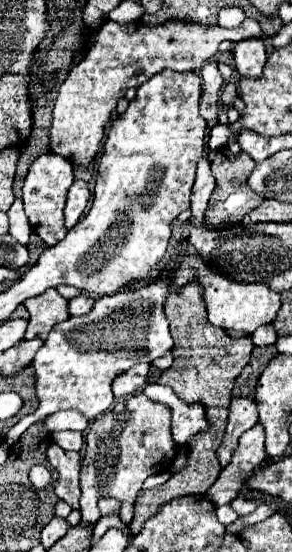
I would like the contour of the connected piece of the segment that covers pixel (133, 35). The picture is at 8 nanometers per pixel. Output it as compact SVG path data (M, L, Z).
M244 19L237 29L223 29L218 25L208 27L184 21L166 21L164 25L154 27L144 25L142 21L132 21L128 25L106 21L100 27L96 43L90 47L84 61L72 67L58 91L52 111L50 151L66 157L78 167L90 165L100 149L104 127L116 109L118 99L124 97L130 87L140 87L144 81L164 69L196 71L218 51L224 39L242 41L260 35L262 31L256 19Z

